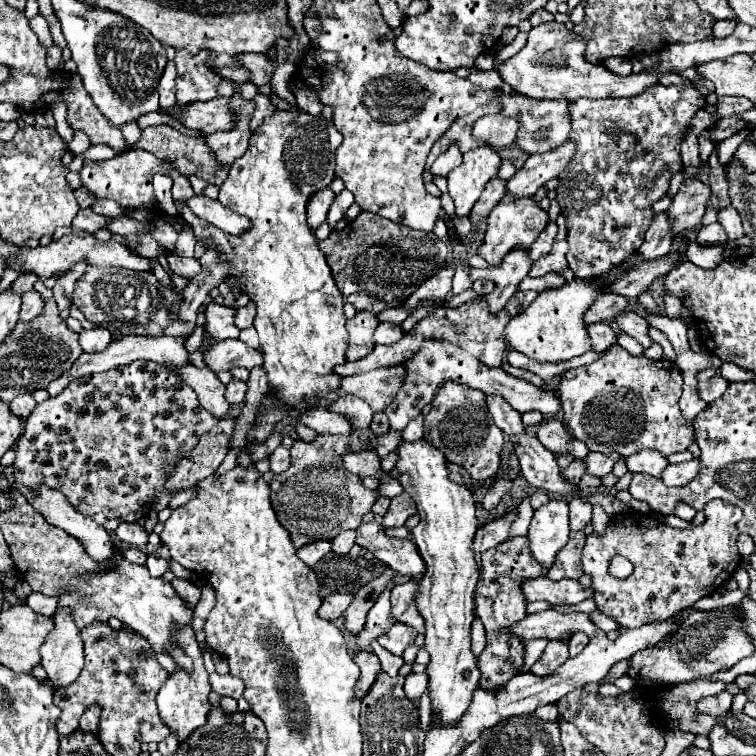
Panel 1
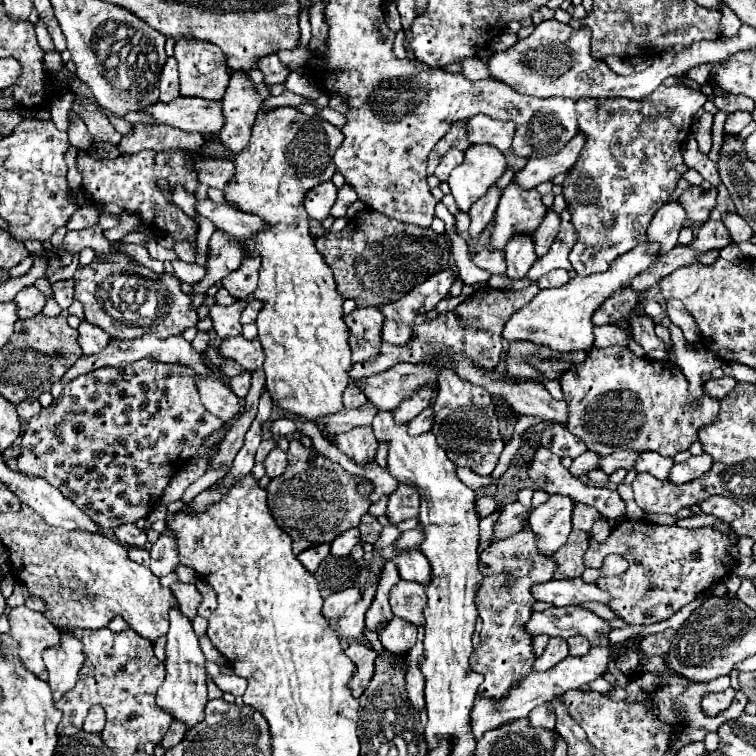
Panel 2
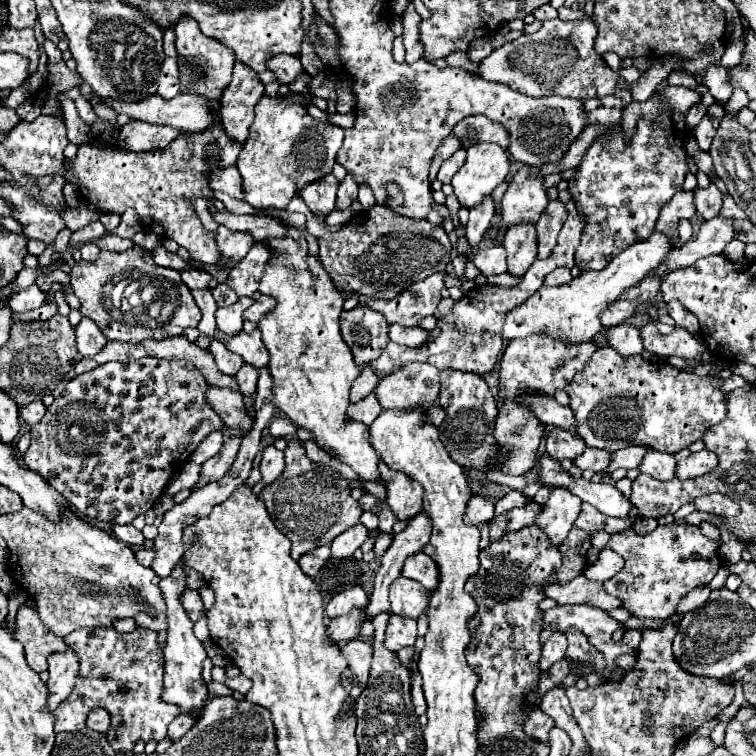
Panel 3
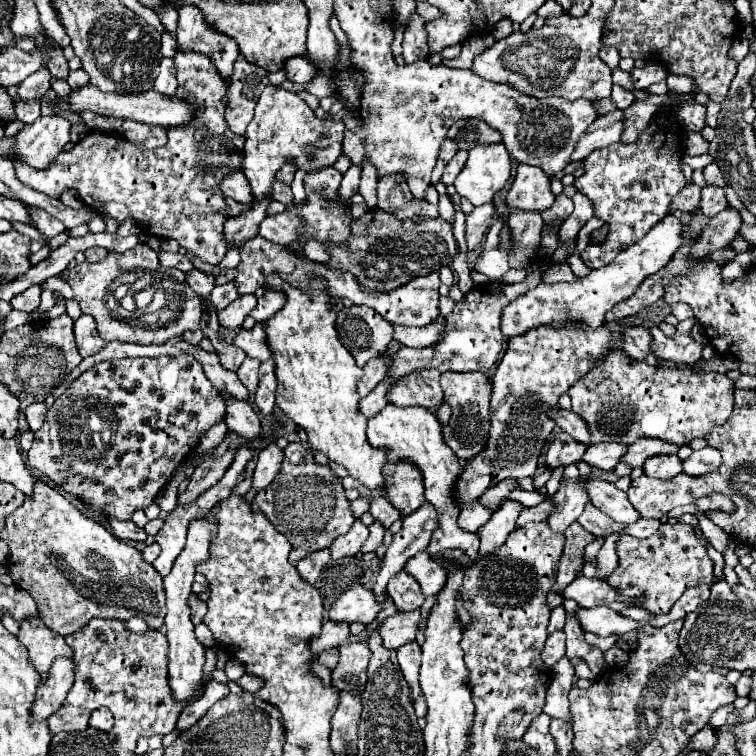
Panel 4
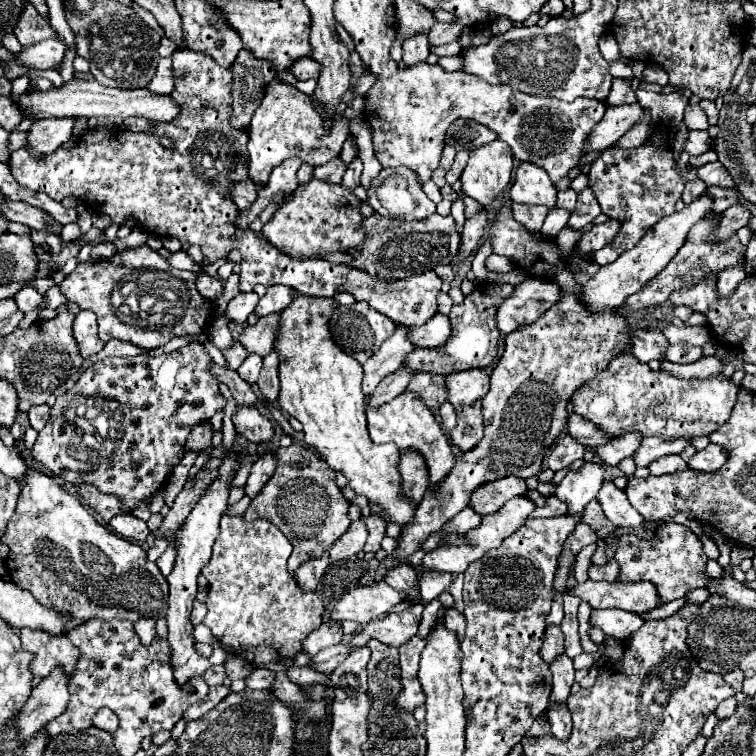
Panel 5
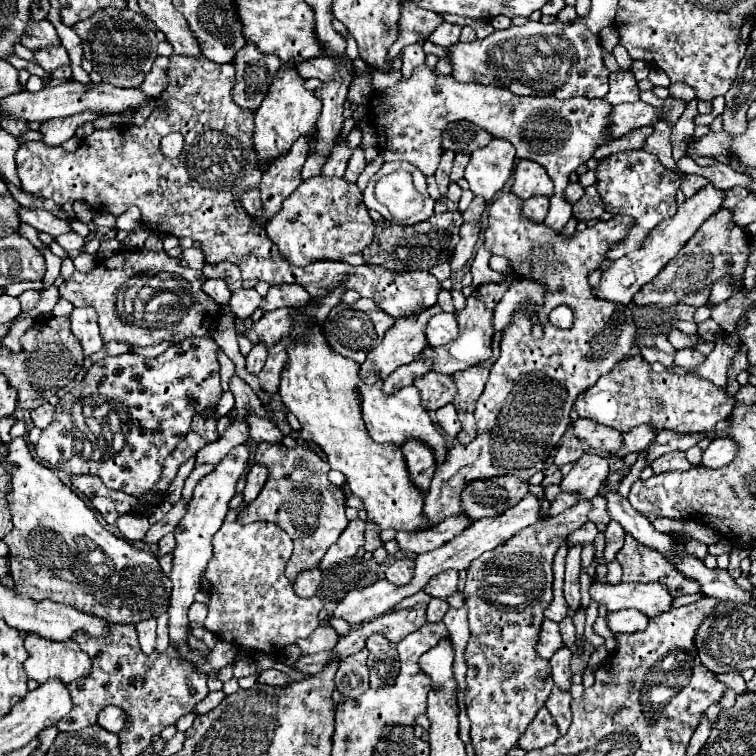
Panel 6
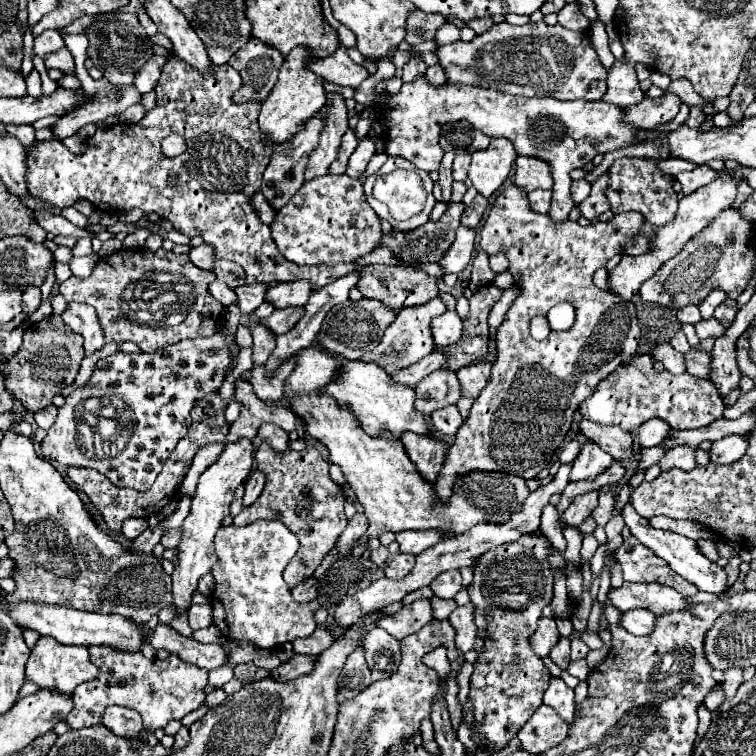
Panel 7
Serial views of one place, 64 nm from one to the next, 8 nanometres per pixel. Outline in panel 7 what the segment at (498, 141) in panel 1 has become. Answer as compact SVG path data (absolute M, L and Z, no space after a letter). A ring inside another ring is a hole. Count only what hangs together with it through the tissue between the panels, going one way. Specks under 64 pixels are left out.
M466 120L448 122L442 126L440 132L440 146L444 152L452 154L472 154L476 150L488 148L490 136L472 128Z

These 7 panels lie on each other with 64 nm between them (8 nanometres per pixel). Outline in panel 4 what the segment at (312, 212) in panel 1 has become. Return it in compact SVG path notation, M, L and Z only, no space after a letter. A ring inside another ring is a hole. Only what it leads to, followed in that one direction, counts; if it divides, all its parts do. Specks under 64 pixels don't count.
M334 166L320 168L314 172L308 172L306 192L324 192L326 196L334 196L340 182L342 182L342 174Z

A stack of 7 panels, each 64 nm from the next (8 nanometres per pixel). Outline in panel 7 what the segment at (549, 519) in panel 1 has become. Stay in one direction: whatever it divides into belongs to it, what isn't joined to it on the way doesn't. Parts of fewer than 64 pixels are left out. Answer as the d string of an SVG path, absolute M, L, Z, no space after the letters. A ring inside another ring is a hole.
M586 440L580 448L580 454L574 460L572 472L570 472L570 480L586 480L586 478L594 478L596 474L604 472L610 464L612 464L612 456L608 452L604 452L596 442Z

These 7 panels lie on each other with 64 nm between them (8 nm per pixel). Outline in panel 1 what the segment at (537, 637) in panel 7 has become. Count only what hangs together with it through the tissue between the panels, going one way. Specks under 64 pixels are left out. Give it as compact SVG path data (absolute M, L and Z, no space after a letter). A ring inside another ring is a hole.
M550 640L546 650L542 652L542 656L538 658L538 662L530 668L530 672L534 672L536 676L550 674L560 664L564 664L564 660L568 660L568 644L562 640Z

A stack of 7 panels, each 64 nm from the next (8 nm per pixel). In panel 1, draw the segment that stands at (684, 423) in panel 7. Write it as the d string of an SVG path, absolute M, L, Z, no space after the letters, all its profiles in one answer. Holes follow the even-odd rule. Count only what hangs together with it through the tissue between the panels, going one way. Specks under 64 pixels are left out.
M614 344L592 364L562 374L558 392L566 424L574 432L574 438L582 440L592 452L620 452L622 456L630 456L642 448L650 448L662 452L662 456L670 456L674 452L688 450L688 446L694 442L694 422L688 422L678 406L682 396L682 374L666 360L632 356L620 344Z

